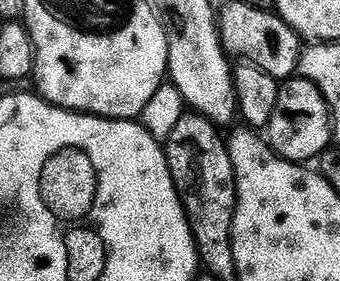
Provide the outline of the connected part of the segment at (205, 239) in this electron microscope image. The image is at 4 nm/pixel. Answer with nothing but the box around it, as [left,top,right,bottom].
[167,110,237,262]

